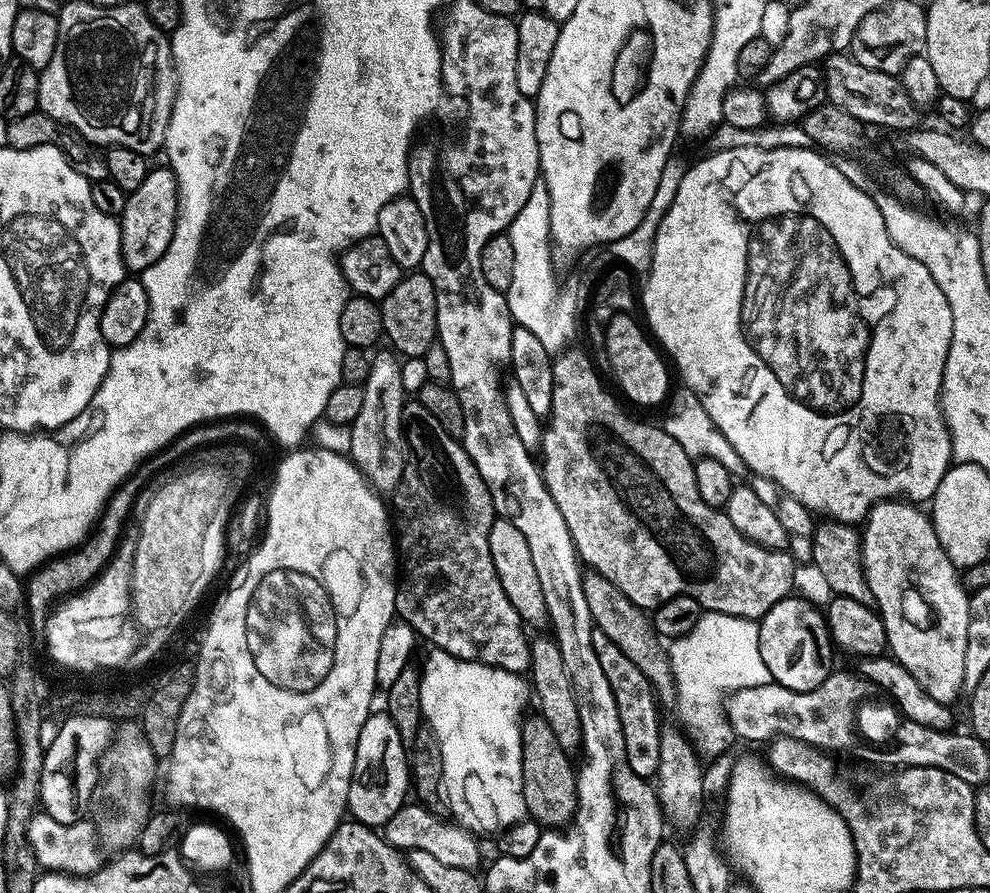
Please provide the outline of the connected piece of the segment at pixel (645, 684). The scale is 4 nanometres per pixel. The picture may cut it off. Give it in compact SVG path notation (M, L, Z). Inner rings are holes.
M593 631L590 651L596 655L596 664L600 667L600 672L604 675L604 680L608 683L608 688L612 691L611 703L618 714L618 722L622 722L622 738L626 746L626 762L630 762L630 770L634 774L645 778L655 777L659 770L659 734L662 725L662 718L656 713L658 701L655 692L652 691L652 683L606 638L606 634Z

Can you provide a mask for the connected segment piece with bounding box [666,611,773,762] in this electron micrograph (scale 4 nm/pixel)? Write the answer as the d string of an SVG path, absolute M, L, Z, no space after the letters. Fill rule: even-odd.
M705 611L690 634L667 645L668 660L672 664L676 683L674 711L680 715L679 723L686 729L697 755L705 761L719 761L719 756L730 751L732 743L736 744L738 740L728 721L726 697L743 688L773 683L770 670L766 670L766 662L762 662L759 633L757 621Z

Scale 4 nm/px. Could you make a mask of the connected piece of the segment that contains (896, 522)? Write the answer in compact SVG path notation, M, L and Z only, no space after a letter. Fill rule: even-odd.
M899 499L884 500L874 505L868 511L862 528L860 555L874 607L884 619L887 651L892 659L914 674L918 686L922 686L930 698L951 705L960 688L965 687L966 630L970 626L969 593L961 583L961 573L943 552L929 513L919 512L916 508L919 507L915 503L901 502Z

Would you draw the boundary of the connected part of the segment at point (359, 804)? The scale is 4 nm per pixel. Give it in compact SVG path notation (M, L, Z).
M386 714L376 715L369 715L368 721L358 734L347 806L347 811L355 823L365 824L373 830L379 829L387 820L394 818L394 814L404 807L410 796L410 756L398 734L398 726L394 726L394 722Z

